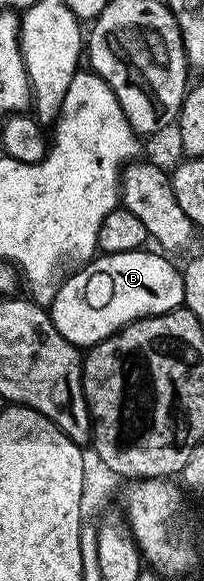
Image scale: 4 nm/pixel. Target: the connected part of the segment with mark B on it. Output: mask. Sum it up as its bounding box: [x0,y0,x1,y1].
[49,248,183,348]

